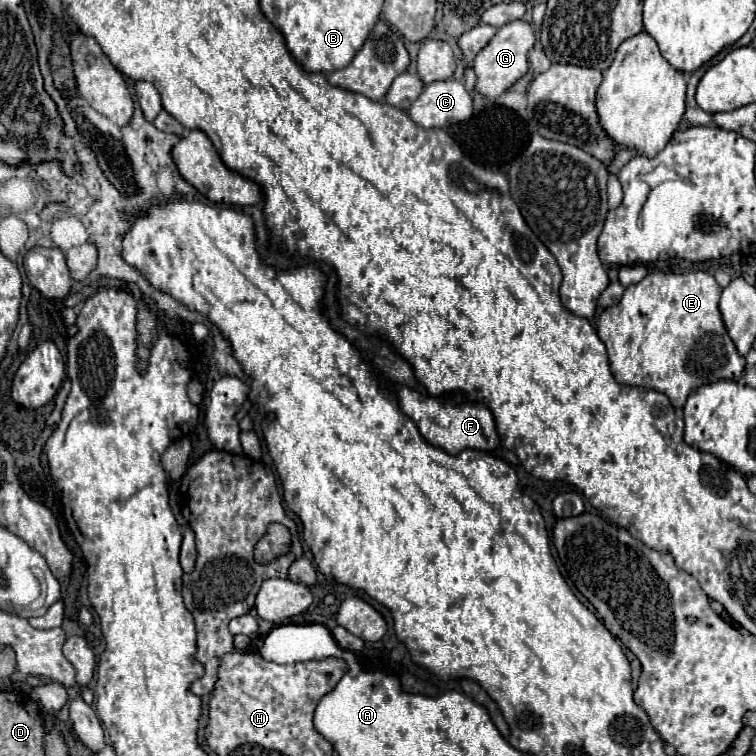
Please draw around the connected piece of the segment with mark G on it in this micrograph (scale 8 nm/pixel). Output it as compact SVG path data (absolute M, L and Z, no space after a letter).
M514 20L510 24L504 24L502 30L498 30L494 38L486 44L486 48L482 48L482 52L474 58L472 68L478 76L476 90L488 96L490 100L498 98L504 90L508 90L518 78L522 78L528 72L528 50L532 50L534 42L536 42L536 34L530 22Z

